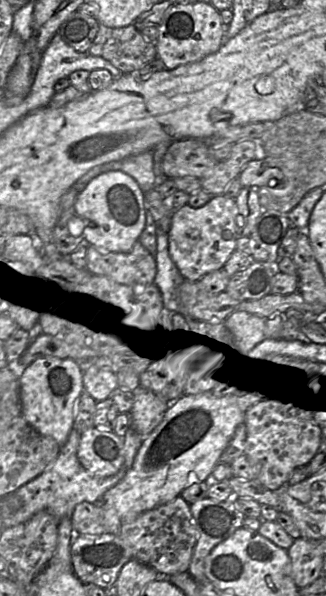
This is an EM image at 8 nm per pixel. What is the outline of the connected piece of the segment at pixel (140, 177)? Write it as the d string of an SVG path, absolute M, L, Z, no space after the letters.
M149 150L121 161L92 168L76 181L69 190L81 192L92 179L110 171L120 171L130 176L136 181L143 193L155 188L153 151Z

